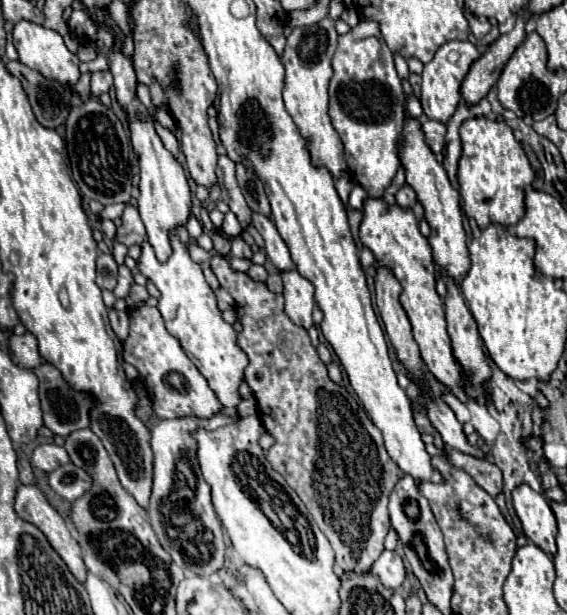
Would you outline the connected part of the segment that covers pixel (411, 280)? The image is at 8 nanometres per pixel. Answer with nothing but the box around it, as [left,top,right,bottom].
[360,198,462,388]

